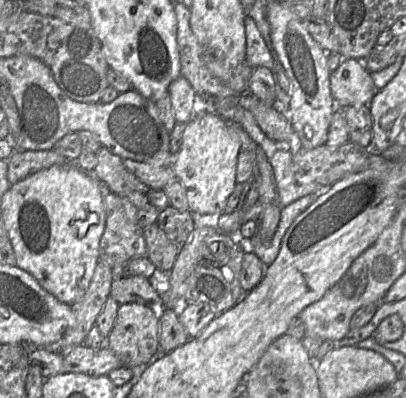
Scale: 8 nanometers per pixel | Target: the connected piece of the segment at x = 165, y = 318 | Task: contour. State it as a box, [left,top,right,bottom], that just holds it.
[159,308,191,354]

